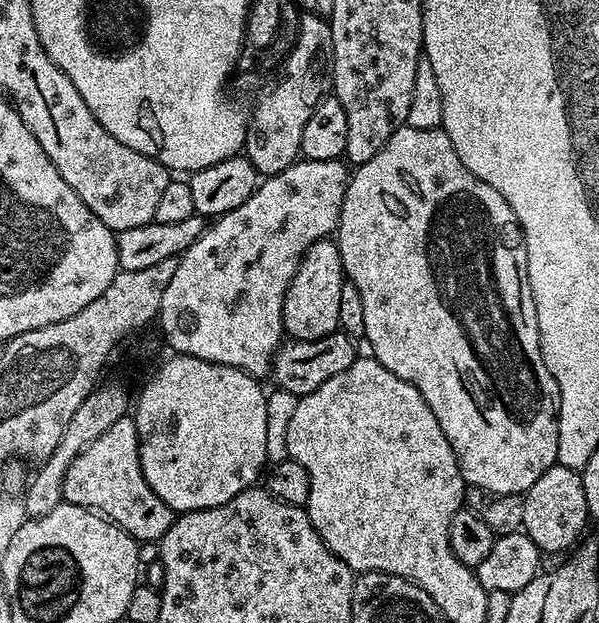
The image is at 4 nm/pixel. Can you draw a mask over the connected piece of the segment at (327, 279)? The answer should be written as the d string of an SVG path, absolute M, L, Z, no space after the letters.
M335 240L315 241L300 260L298 271L284 296L282 315L284 331L297 341L322 339L340 329L338 303L342 300L342 287L346 283L342 255Z

